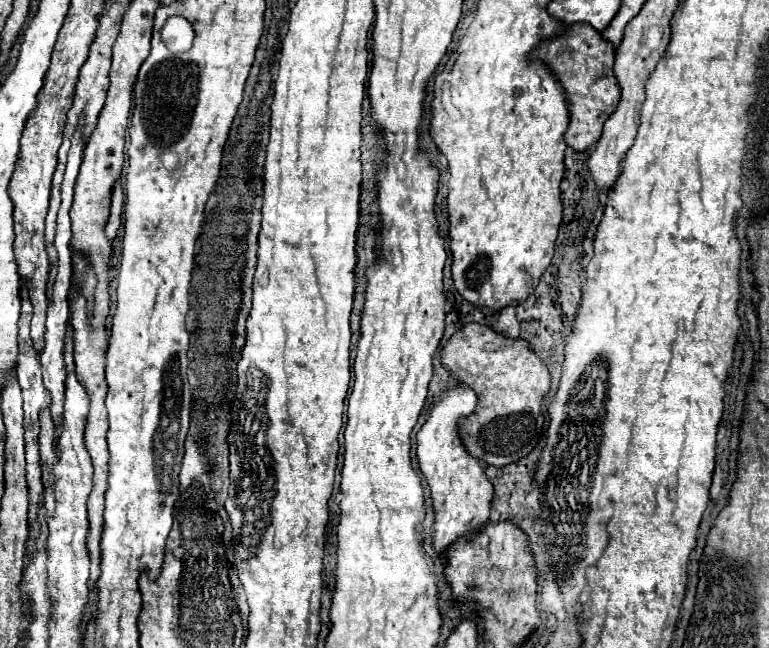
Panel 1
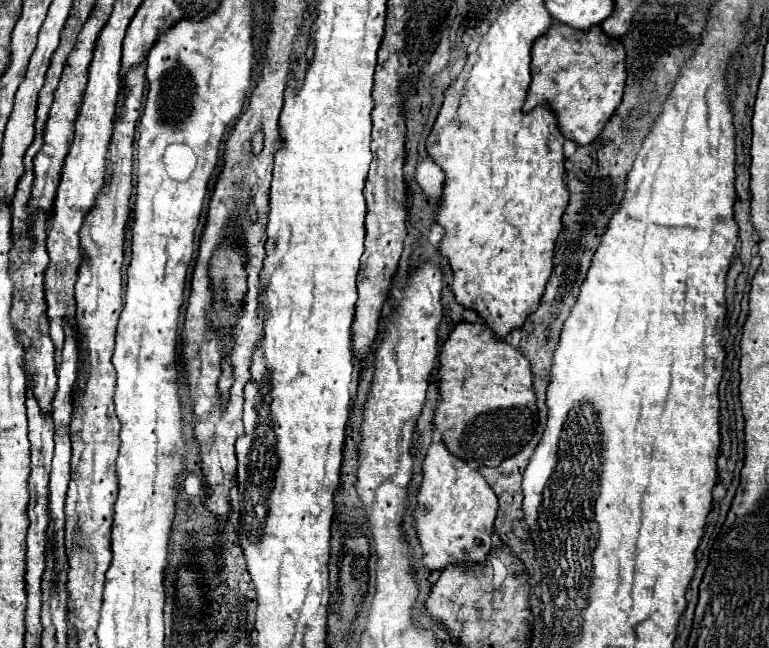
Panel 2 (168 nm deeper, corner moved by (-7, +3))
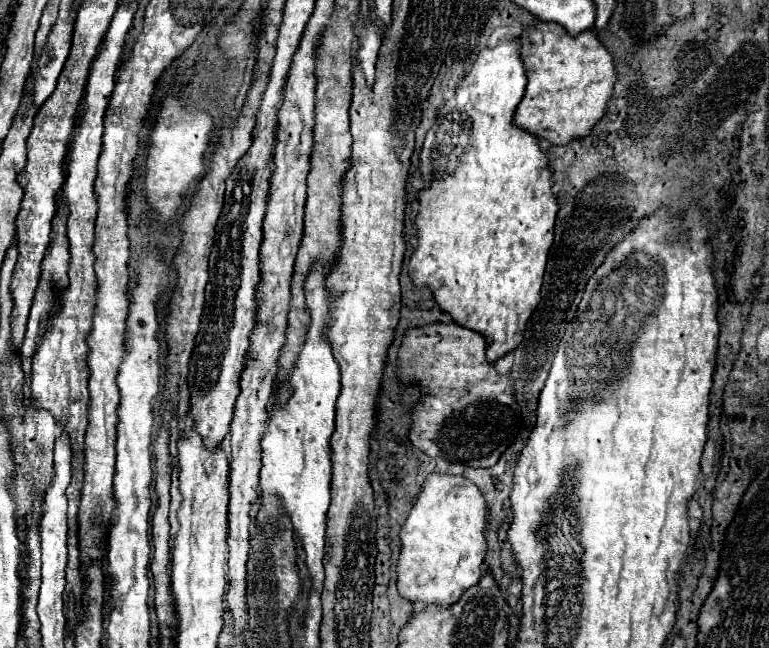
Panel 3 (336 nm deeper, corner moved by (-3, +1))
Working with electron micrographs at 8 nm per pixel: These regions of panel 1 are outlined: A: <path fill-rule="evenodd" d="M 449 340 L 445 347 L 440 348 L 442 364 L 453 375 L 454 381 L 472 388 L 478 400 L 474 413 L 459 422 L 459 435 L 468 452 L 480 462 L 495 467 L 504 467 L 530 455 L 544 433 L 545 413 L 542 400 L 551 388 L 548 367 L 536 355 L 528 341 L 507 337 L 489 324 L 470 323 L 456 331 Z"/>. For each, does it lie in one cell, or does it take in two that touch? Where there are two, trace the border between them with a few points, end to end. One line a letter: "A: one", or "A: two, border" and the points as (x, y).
A: one

